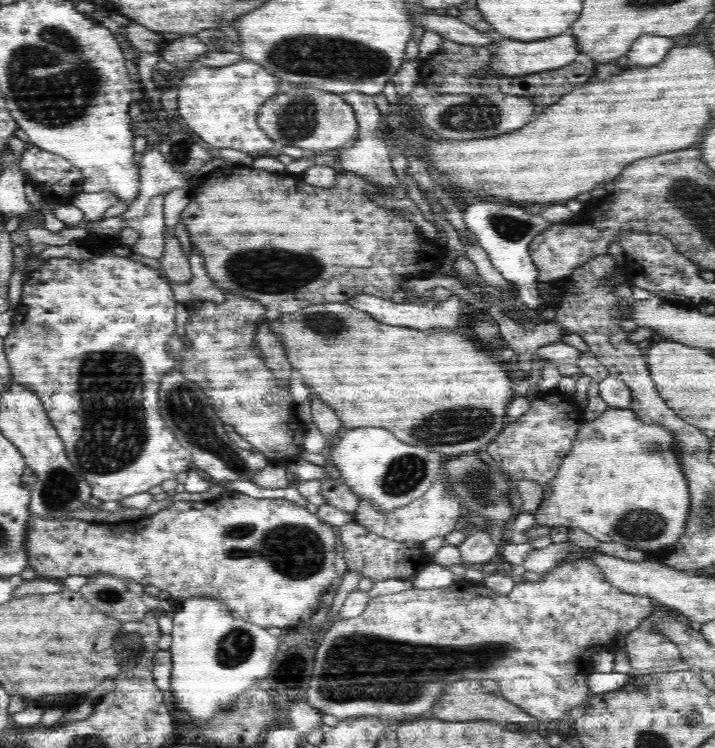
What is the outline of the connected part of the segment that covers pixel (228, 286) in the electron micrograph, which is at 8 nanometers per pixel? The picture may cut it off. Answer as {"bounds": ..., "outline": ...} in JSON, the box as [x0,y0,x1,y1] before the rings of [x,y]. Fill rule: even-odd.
{"bounds":[181,164,447,314],"outline":[[[231,164],[202,180],[194,182],[194,185],[191,187],[190,204],[182,211],[181,221],[186,226],[188,234],[190,234],[189,239],[194,245],[194,249],[200,252],[204,258],[204,266],[208,276],[216,287],[256,300],[261,306],[270,310],[278,310],[278,312],[290,314],[307,306],[326,302],[347,302],[350,298],[354,298],[359,294],[370,294],[374,297],[401,303],[406,300],[406,290],[402,289],[400,284],[409,278],[423,278],[434,274],[434,268],[439,266],[442,260],[447,257],[447,248],[439,247],[436,242],[422,235],[420,229],[416,227],[416,223],[407,218],[408,213],[403,210],[380,207],[372,200],[372,196],[379,195],[379,192],[382,192],[383,186],[372,184],[352,172],[338,171],[338,174],[336,174],[338,182],[330,190],[328,188],[308,188],[308,184],[304,184],[302,180],[298,180],[298,176],[292,176],[292,174],[288,174],[288,176],[286,174],[278,174],[278,178],[276,178],[272,172]]]}

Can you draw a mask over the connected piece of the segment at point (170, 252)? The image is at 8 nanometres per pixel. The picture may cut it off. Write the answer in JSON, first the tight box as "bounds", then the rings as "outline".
{"bounds":[159,228,192,285],"outline":[[[164,228],[164,236],[165,248],[162,258],[159,259],[161,266],[170,281],[178,285],[187,285],[192,280],[188,256],[184,255],[174,232],[169,232],[167,228]]]}

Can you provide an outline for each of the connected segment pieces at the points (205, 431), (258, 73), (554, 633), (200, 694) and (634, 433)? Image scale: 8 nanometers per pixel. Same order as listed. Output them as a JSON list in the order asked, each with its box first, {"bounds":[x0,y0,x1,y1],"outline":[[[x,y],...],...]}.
[{"bounds":[160,369,270,483],"outline":[[[170,369],[160,381],[160,414],[166,426],[174,433],[176,440],[190,452],[194,466],[204,470],[212,483],[228,481],[252,481],[252,478],[270,463],[260,452],[240,449],[230,439],[226,425],[214,413],[212,403],[198,383],[184,377],[182,371]]]},{"bounds":[177,58,286,154],"outline":[[[244,58],[231,65],[188,70],[177,84],[178,111],[182,122],[204,142],[217,149],[234,148],[248,154],[260,154],[274,148],[274,142],[258,128],[256,114],[264,102],[275,97],[286,84],[268,70]]]},{"bounds":[305,559,657,722],"outline":[[[578,559],[573,562],[559,562],[552,566],[546,576],[541,577],[537,582],[520,582],[509,594],[494,596],[474,596],[470,588],[460,588],[460,590],[449,590],[449,587],[430,588],[430,590],[421,590],[420,588],[410,588],[405,592],[398,594],[388,594],[387,596],[378,596],[370,599],[366,610],[356,618],[336,618],[332,626],[326,631],[324,638],[315,650],[313,673],[309,682],[309,689],[305,692],[305,700],[310,706],[319,710],[323,714],[332,714],[339,719],[350,717],[388,717],[396,718],[399,722],[411,720],[426,710],[431,710],[439,696],[443,694],[443,688],[460,679],[495,680],[500,687],[499,694],[512,704],[519,706],[524,712],[542,720],[562,720],[567,719],[568,712],[574,706],[585,705],[589,696],[587,680],[589,674],[592,674],[592,656],[598,652],[610,652],[612,650],[612,638],[614,636],[604,636],[604,634],[631,634],[638,631],[637,626],[648,616],[657,603],[646,596],[628,594],[618,591],[612,584],[606,583],[603,574],[599,568],[589,560]]]},{"bounds":[169,597,283,726],"outline":[[[192,597],[184,602],[176,603],[172,612],[173,629],[171,631],[172,641],[169,649],[172,655],[172,672],[170,682],[169,699],[177,712],[186,712],[184,723],[192,725],[188,720],[188,714],[194,719],[200,720],[196,726],[203,725],[204,720],[212,718],[216,712],[222,712],[230,706],[238,694],[248,690],[250,684],[258,680],[266,680],[270,672],[276,652],[283,649],[282,641],[278,640],[278,635],[270,635],[264,627],[252,624],[236,618],[229,611],[229,608],[217,598]]]},{"bounds":[535,406,690,553],"outline":[[[608,406],[608,408],[595,420],[585,422],[579,426],[579,431],[572,442],[572,451],[566,455],[558,476],[550,482],[550,490],[543,496],[537,511],[535,512],[536,525],[546,525],[552,527],[567,527],[569,529],[579,528],[588,534],[594,536],[600,542],[618,542],[624,546],[630,546],[636,550],[643,550],[644,553],[660,552],[666,547],[673,545],[686,531],[686,522],[688,522],[688,514],[690,514],[690,489],[688,489],[688,479],[684,475],[682,465],[680,465],[680,457],[676,452],[675,440],[672,433],[663,426],[656,423],[642,422],[631,409],[616,408]]]}]

